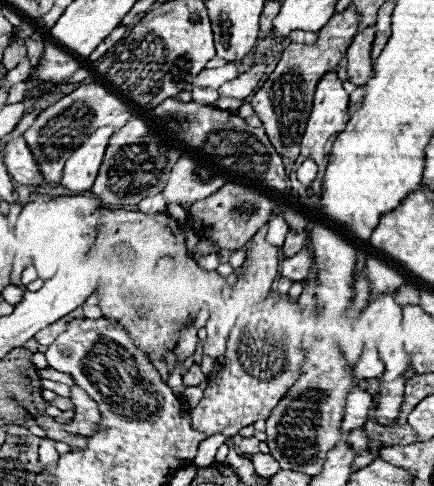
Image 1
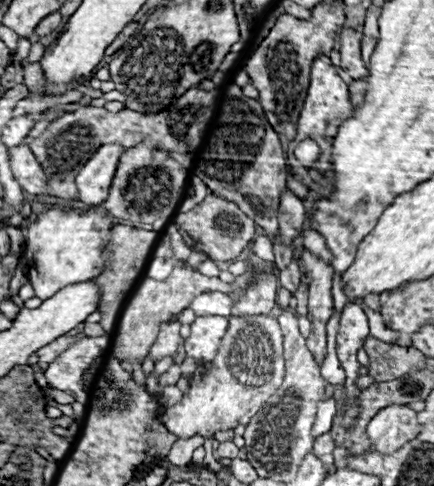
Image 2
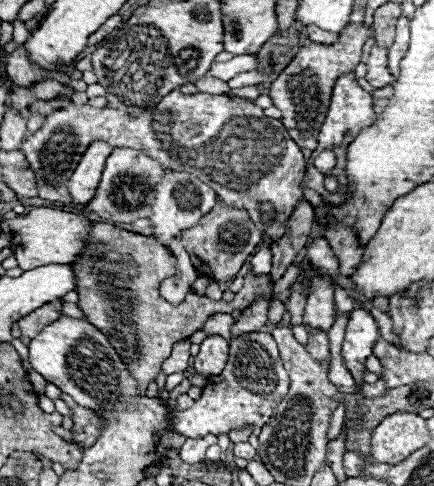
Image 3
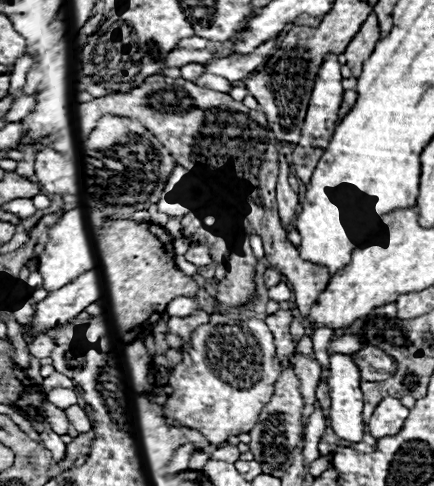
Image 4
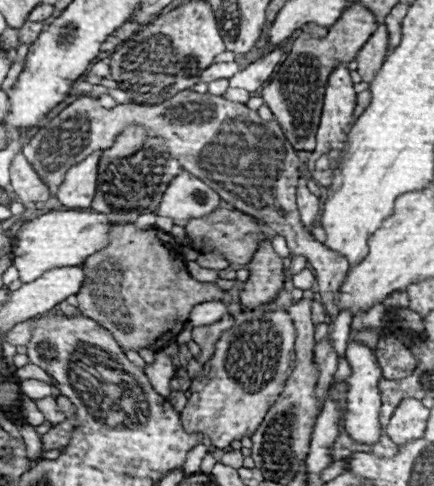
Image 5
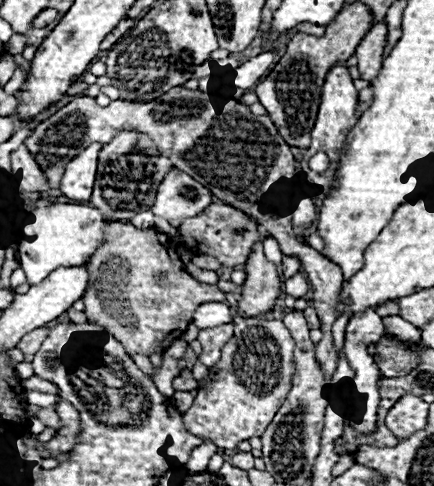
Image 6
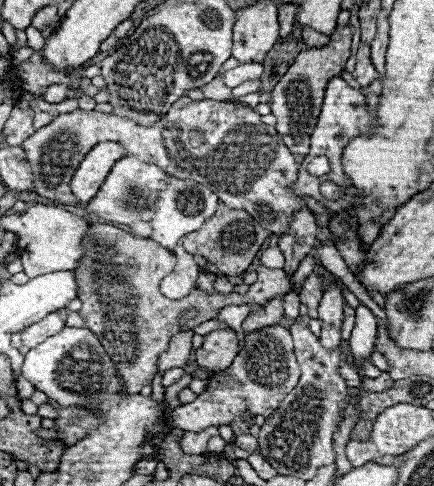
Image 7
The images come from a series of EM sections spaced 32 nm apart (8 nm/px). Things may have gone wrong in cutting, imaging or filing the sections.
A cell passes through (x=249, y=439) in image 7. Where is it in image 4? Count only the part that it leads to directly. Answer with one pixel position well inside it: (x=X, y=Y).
(x=228, y=453)

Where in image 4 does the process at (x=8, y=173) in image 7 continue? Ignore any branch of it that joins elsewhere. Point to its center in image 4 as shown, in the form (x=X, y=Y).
(x=53, y=175)

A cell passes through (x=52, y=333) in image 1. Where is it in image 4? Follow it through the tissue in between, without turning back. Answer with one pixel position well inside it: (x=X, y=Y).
(x=41, y=348)

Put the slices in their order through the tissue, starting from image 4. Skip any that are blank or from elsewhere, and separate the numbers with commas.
4, 5, 6, 1, 2, 3, 7

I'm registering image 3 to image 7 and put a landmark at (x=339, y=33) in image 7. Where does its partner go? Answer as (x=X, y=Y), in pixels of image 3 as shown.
(x=350, y=35)

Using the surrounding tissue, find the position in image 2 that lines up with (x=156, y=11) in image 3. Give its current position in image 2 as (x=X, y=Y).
(x=171, y=11)

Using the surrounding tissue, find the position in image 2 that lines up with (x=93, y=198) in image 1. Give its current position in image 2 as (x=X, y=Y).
(x=108, y=214)

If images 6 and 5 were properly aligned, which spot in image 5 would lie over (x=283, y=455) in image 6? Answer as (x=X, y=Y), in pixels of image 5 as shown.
(x=272, y=453)

